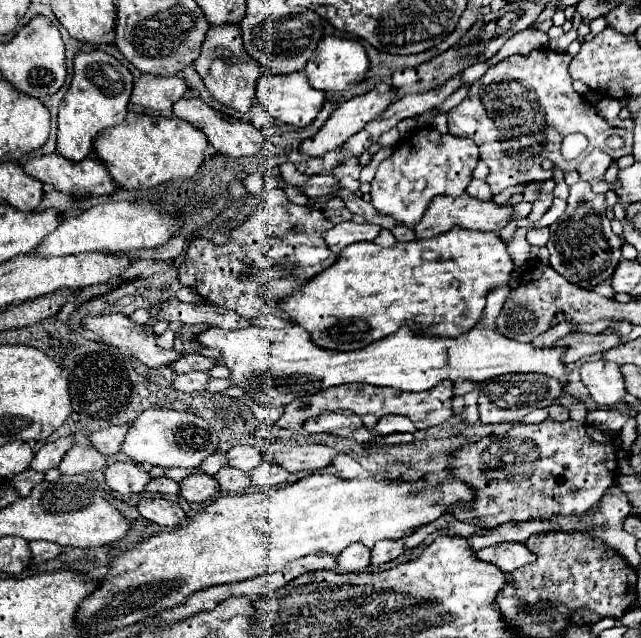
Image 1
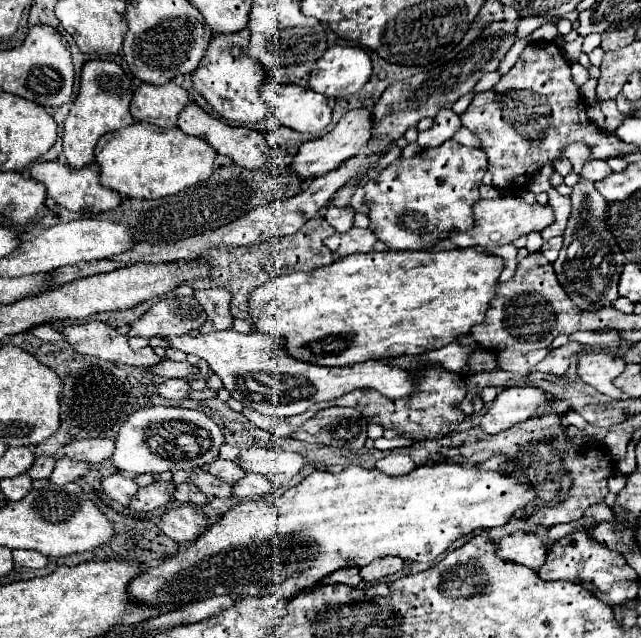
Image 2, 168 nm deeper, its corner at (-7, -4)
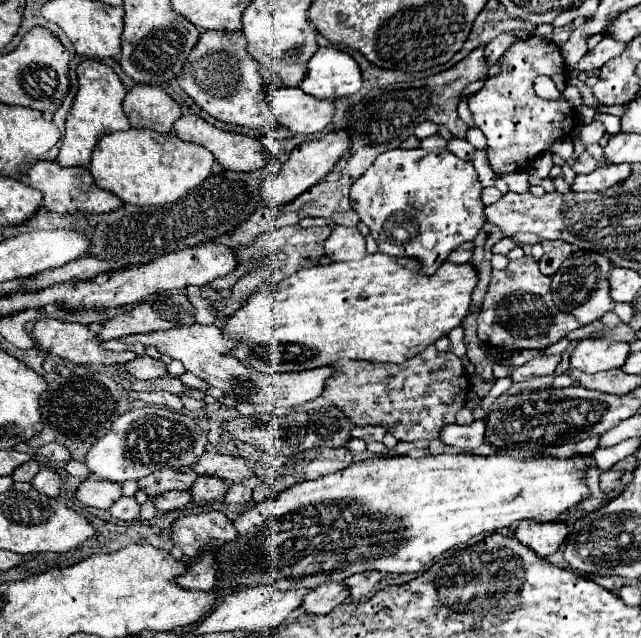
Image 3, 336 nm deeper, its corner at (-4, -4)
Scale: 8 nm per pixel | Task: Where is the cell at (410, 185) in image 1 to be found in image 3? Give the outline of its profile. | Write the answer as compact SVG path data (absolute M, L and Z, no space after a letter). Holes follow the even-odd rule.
M394 148L380 154L354 182L350 204L370 228L380 252L416 258L422 262L420 274L432 276L450 252L474 240L486 222L480 194L482 184L472 162L464 162L448 150L428 152L416 160L416 150Z

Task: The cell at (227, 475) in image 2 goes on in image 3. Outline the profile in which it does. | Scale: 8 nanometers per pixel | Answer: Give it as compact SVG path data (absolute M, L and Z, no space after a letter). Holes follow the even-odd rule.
M202 476L198 478L192 488L190 488L190 494L192 494L192 500L194 502L210 502L210 500L216 500L220 496L226 494L226 488L224 488L224 480L216 480L214 476Z

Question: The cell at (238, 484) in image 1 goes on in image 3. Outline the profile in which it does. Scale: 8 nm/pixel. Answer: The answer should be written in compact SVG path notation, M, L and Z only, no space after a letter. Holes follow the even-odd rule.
M166 468L152 472L150 476L144 476L138 480L138 490L144 490L148 496L164 494L168 490L188 490L196 482L196 472L192 468Z

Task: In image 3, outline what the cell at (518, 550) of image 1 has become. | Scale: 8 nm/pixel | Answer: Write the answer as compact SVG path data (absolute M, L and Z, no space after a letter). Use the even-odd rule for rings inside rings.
M522 520L516 532L516 540L524 542L538 556L546 558L554 554L566 540L568 528L564 522L544 522L544 520Z

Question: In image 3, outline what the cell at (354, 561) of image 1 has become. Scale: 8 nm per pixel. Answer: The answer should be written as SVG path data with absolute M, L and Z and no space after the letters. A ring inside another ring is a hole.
M326 582L314 588L310 594L306 594L300 606L306 614L330 614L346 598L348 598L348 590L342 588L342 584Z

